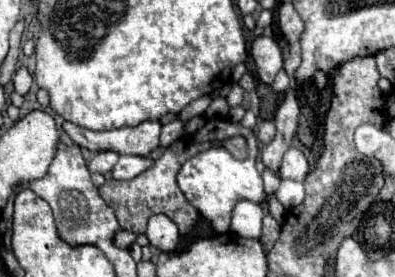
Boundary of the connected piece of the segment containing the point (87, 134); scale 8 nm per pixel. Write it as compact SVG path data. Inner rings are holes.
M146 120L132 128L118 128L108 132L94 132L94 130L76 126L72 122L64 122L62 130L78 146L94 150L94 152L112 150L116 154L146 156L154 148L158 148L158 140L160 140L160 122L154 122L154 120Z

